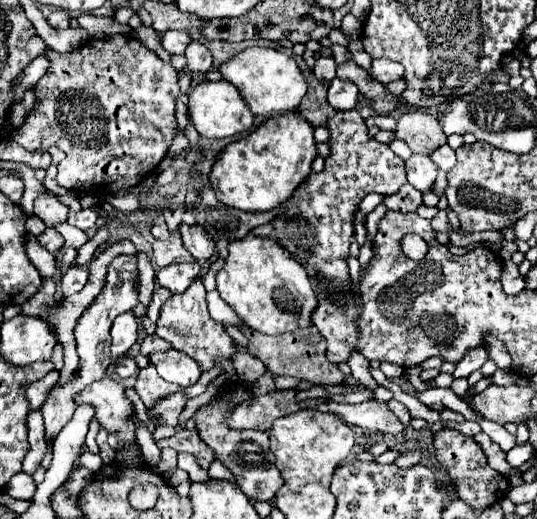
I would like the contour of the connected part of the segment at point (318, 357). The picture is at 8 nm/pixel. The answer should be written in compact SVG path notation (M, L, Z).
M242 325L242 333L248 339L248 353L254 355L256 359L260 359L274 375L292 375L292 377L300 377L312 383L330 383L330 385L338 385L344 383L344 373L338 369L338 365L332 365L326 359L326 339L320 335L320 331L310 325L306 329L296 329L292 333L286 335L278 335L278 337L270 337L270 335L262 335L258 331L252 331L250 327Z

